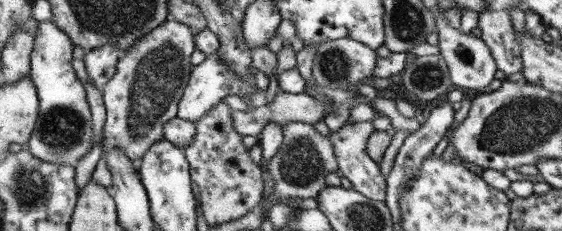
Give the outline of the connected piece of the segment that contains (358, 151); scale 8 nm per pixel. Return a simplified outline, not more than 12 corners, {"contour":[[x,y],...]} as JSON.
{"contour":[[372,122],[328,135],[343,176],[371,200],[387,201],[387,178],[368,156]]}

